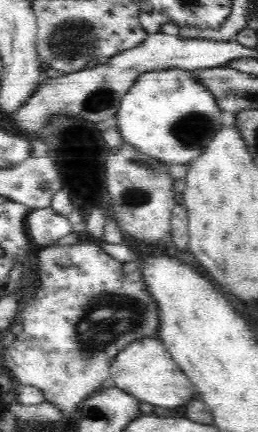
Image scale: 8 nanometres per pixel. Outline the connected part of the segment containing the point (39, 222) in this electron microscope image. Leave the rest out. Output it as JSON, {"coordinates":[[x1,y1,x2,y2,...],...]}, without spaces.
{"coordinates":[[50,207,31,210,25,228,29,240,41,246,55,245,73,232,70,221]]}

